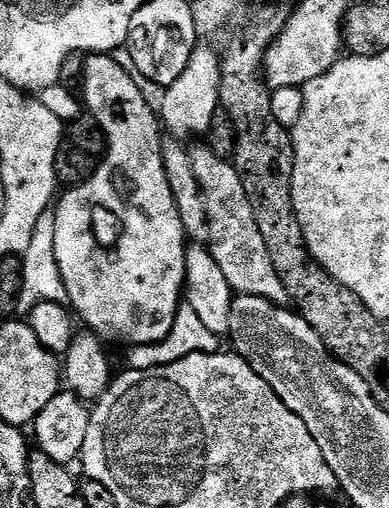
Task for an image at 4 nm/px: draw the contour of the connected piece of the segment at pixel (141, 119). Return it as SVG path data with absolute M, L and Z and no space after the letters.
M90 53L86 55L86 68L82 74L81 98L84 100L85 110L102 127L106 135L106 153L101 156L100 162L95 166L94 175L87 183L78 187L69 188L66 196L59 198L54 211L54 224L56 225L55 254L61 269L62 277L66 283L69 302L76 312L77 318L82 319L87 328L100 336L103 340L114 343L126 343L127 348L150 347L153 343L164 341L172 329L172 325L178 316L179 307L184 303L184 288L186 285L186 249L188 236L180 219L180 213L176 209L176 201L172 195L172 185L168 183L168 173L164 169L164 128L159 116L150 108L144 92L138 88L139 80L129 70L125 71L110 55L103 53Z

